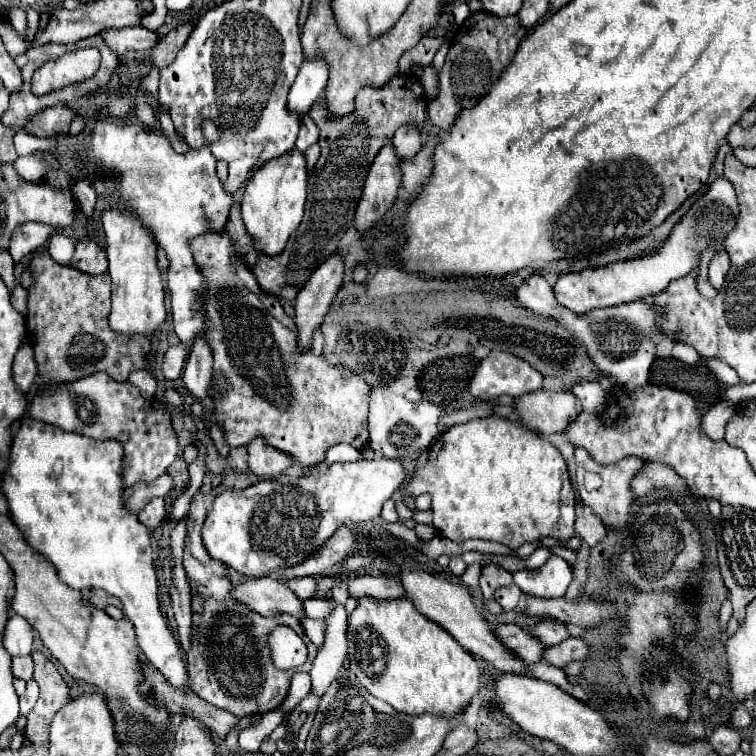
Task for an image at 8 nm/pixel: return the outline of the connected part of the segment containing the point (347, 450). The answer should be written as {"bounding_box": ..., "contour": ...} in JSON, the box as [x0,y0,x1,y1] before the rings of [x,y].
{"bounding_box":[325,445,361,465],"contour":[[[333,445],[327,453],[325,453],[325,463],[333,465],[335,461],[357,461],[361,459],[361,451],[357,451],[351,445]]]}

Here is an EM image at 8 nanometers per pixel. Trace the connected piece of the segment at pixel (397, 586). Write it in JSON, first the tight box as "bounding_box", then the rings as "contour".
{"bounding_box":[347,577,405,599],"contour":[[[349,577],[347,591],[355,599],[399,599],[405,597],[405,589],[399,581],[393,581],[389,577]]]}

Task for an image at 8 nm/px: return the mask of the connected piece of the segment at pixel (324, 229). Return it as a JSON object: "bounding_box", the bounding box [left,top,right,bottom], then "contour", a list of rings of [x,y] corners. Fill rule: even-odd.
{"bounding_box":[225,75,427,301],"contour":[[[399,75],[391,83],[387,83],[383,89],[365,87],[357,95],[357,109],[351,115],[345,115],[341,119],[327,119],[325,103],[315,103],[309,111],[309,117],[319,127],[319,147],[321,157],[315,165],[315,169],[309,175],[309,195],[307,195],[307,207],[305,217],[299,229],[289,237],[289,243],[283,253],[279,255],[265,255],[257,253],[253,247],[253,241],[241,221],[239,205],[233,205],[229,223],[225,227],[227,235],[233,241],[235,253],[243,257],[245,265],[251,269],[251,273],[257,277],[259,287],[267,295],[275,295],[277,299],[293,301],[297,297],[297,291],[307,283],[309,275],[329,257],[337,251],[339,241],[343,233],[349,229],[357,201],[363,191],[363,183],[367,177],[367,171],[375,159],[375,155],[385,147],[391,139],[397,127],[415,123],[419,129],[425,121],[425,109],[427,101],[423,95],[423,87],[417,77]],[[403,83],[409,83],[405,87]]]}

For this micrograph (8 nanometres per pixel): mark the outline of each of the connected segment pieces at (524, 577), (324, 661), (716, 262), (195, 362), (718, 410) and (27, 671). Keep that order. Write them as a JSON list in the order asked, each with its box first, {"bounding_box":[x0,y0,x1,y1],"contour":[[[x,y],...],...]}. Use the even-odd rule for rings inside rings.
[{"bounding_box":[513,555,571,597],"contour":[[[551,555],[545,565],[537,569],[521,569],[513,573],[513,581],[523,593],[533,597],[563,597],[571,583],[571,567],[565,559]]]},{"bounding_box":[309,605,347,699],"contour":[[[337,605],[337,609],[325,619],[327,623],[327,635],[325,643],[319,649],[313,667],[309,671],[313,679],[313,691],[321,699],[331,681],[337,679],[339,669],[343,667],[343,661],[347,657],[347,613],[343,605]]]},{"bounding_box":[709,251,731,289],"contour":[[[725,251],[717,253],[717,255],[711,259],[711,263],[709,263],[709,281],[711,281],[711,285],[713,285],[715,289],[719,289],[719,287],[723,285],[729,267],[731,267],[731,263],[729,263],[729,255],[727,255]]]},{"bounding_box":[183,341,213,401],"contour":[[[199,341],[189,359],[187,359],[187,365],[185,365],[185,371],[183,371],[183,381],[185,381],[185,387],[195,395],[195,399],[199,401],[205,401],[209,397],[209,375],[211,375],[211,369],[213,369],[213,357],[211,357],[211,349]]]},{"bounding_box":[703,401,737,439],"contour":[[[721,401],[717,405],[713,405],[705,415],[703,415],[703,431],[711,437],[711,439],[723,439],[725,437],[725,429],[727,423],[731,421],[731,417],[737,413],[737,405],[731,401]]]},{"bounding_box":[11,655,33,681],"contour":[[[27,655],[27,657],[13,657],[11,671],[13,671],[13,675],[17,679],[29,681],[33,677],[33,661],[31,661],[31,655]]]}]

